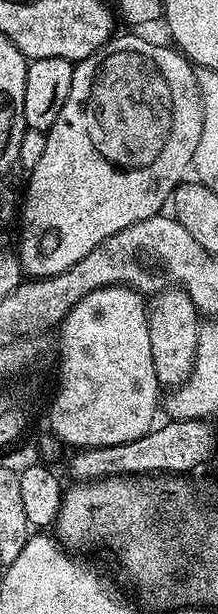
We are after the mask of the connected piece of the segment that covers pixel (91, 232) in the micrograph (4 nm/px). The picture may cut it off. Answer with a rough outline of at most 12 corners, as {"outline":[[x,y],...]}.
{"outline":[[137,33],[74,67],[29,171],[31,279],[163,213],[200,144],[188,58]]}

